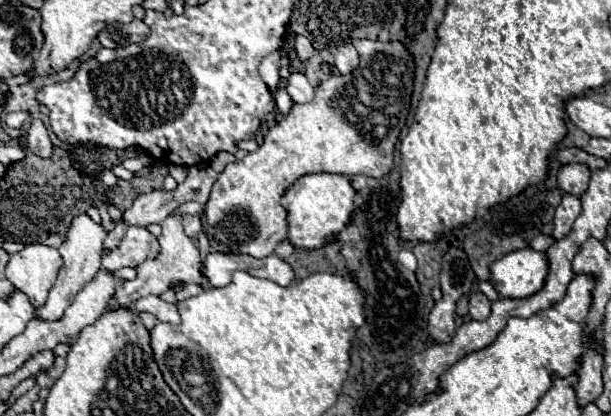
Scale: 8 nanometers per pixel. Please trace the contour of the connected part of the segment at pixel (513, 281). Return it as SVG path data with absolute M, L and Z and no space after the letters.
M533 249L513 251L491 267L491 285L501 297L529 297L543 287L545 277L545 255Z

